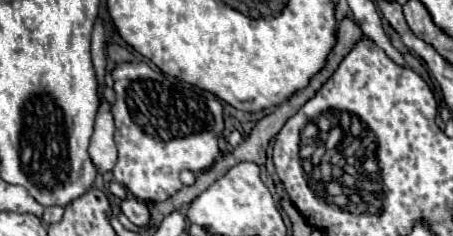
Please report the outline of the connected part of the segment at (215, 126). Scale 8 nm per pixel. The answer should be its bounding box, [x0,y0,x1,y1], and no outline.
[111,62,223,202]

